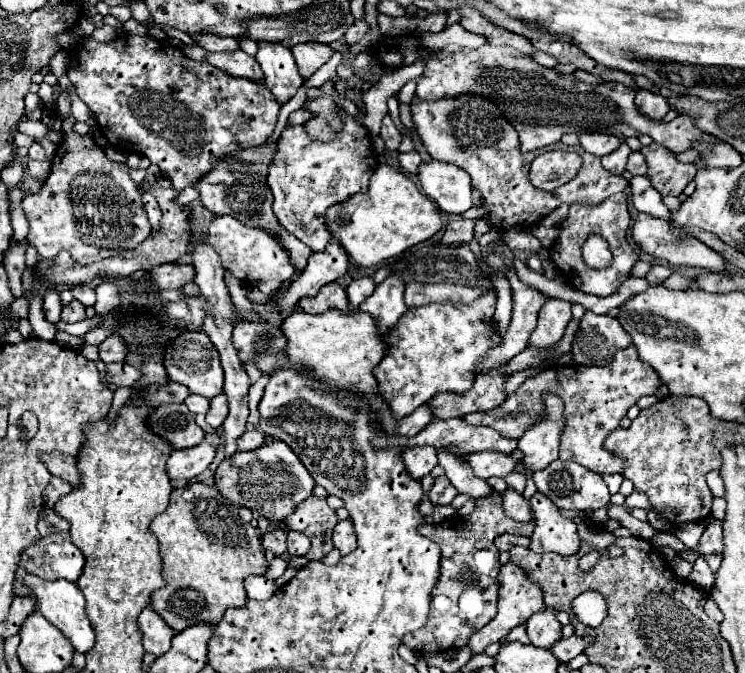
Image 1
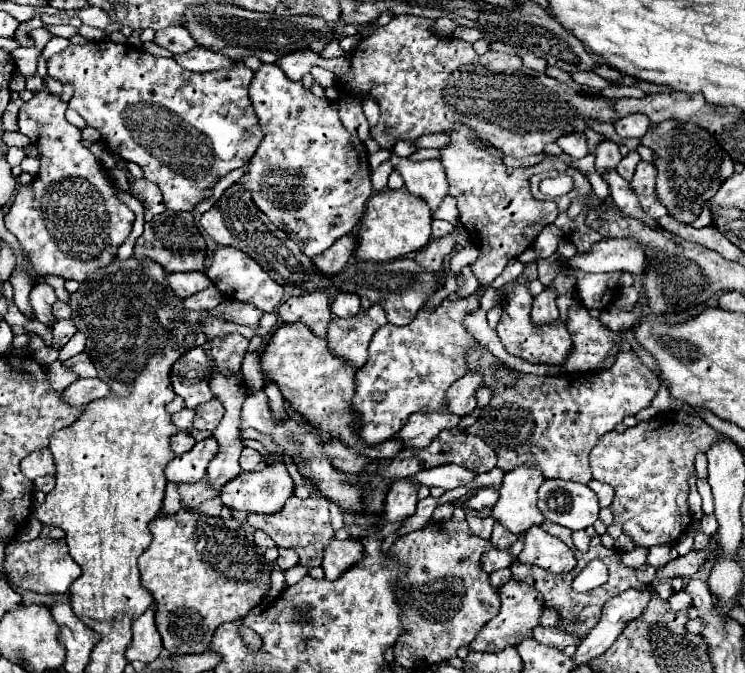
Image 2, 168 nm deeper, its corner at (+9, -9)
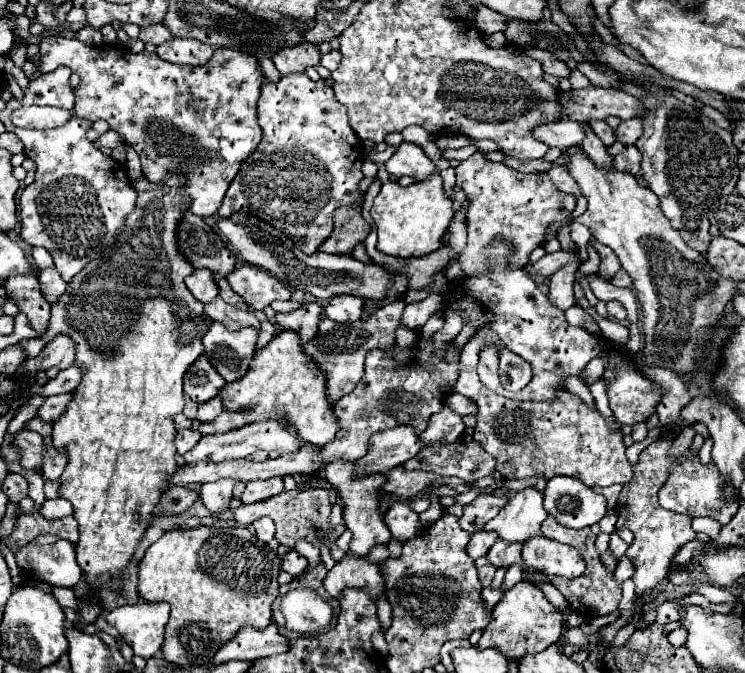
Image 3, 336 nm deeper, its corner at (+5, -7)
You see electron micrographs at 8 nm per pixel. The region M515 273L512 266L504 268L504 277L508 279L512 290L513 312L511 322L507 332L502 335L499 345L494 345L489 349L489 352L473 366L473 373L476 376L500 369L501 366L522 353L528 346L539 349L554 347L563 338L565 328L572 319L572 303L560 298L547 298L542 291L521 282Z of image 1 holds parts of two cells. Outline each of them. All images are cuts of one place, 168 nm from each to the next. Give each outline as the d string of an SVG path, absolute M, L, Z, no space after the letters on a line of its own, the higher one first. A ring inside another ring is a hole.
M512 266L504 268L504 277L508 279L512 290L513 312L511 322L509 323L507 332L502 335L499 345L494 345L494 347L489 349L489 352L473 366L473 373L476 376L500 369L501 366L507 364L513 357L522 353L525 348L528 348L529 338L537 326L538 313L543 303L548 299L542 291L521 282L515 273L515 269Z
M548 297L538 313L537 326L528 346L550 349L558 344L572 319L571 304L564 299Z

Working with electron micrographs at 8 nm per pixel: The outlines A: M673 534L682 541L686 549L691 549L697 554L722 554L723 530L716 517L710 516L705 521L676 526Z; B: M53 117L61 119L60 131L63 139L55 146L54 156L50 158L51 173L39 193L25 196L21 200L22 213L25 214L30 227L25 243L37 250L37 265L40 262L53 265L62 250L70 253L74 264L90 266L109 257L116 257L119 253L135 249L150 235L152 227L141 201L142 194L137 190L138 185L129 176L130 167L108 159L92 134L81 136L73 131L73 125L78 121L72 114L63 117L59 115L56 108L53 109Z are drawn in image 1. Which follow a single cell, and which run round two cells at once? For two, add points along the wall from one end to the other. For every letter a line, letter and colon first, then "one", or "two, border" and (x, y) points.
A: two, border (705, 521), (704, 530), (700, 534), (694, 550)
B: one

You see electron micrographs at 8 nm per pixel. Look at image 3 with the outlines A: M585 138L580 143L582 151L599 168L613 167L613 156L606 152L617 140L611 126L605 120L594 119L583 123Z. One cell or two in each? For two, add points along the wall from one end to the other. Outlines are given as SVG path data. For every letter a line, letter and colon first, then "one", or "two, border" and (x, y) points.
A: two, border (589, 123), (595, 135), (607, 146)

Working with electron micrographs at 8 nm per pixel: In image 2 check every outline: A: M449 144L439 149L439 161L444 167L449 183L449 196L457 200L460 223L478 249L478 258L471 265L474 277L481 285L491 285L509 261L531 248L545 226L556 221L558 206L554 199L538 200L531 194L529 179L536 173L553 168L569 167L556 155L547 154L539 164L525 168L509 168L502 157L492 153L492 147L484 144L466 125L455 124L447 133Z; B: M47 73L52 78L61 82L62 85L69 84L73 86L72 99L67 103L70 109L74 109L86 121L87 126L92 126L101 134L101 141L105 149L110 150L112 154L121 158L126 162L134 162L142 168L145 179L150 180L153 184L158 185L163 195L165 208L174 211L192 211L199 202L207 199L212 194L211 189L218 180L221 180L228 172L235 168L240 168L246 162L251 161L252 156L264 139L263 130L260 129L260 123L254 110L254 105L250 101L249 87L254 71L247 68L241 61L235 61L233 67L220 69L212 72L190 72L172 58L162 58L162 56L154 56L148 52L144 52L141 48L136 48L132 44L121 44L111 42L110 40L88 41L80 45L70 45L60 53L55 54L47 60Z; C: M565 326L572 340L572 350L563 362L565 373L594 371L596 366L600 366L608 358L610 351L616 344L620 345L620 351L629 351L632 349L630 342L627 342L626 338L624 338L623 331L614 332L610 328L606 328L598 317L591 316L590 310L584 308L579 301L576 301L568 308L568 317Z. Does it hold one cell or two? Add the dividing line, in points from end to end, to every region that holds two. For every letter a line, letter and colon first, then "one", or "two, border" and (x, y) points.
A: one
B: one
C: one

